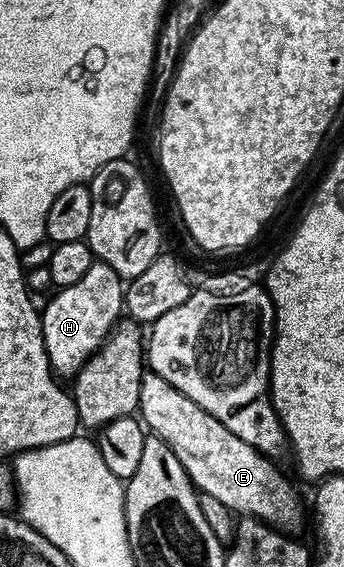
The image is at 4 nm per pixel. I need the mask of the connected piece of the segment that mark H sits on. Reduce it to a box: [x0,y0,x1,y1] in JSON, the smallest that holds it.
[40,260,125,378]

